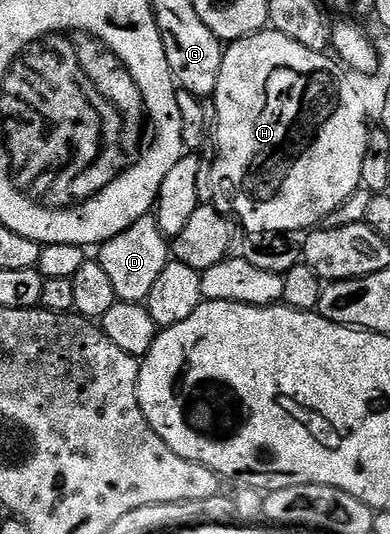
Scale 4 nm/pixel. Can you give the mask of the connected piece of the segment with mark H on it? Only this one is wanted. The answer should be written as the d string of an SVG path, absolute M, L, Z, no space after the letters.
M271 29L259 31L257 35L248 35L245 39L237 39L227 44L222 69L218 73L218 85L214 96L214 102L216 102L216 115L214 111L216 160L212 163L211 202L223 215L234 216L235 222L239 226L241 223L245 227L245 232L307 232L309 229L323 224L324 218L330 213L334 213L334 209L338 209L338 205L342 205L342 201L346 201L346 197L350 197L355 191L361 190L362 161L368 150L370 120L366 109L363 108L362 97L357 84L353 81L351 83L347 79L349 76L345 74L341 64L335 58L329 57L327 59L328 57L325 52L306 49L306 45L298 45L298 41L290 41L290 37Z

